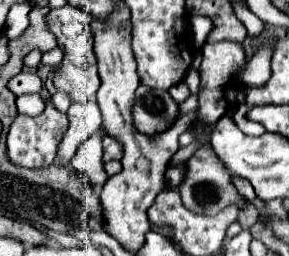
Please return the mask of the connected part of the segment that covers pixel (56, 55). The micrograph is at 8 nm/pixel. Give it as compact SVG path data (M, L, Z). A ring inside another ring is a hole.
M56 47L55 49L53 49L53 51L49 51L49 53L43 53L41 63L57 68L57 65L61 63L62 58L63 51L59 47Z

